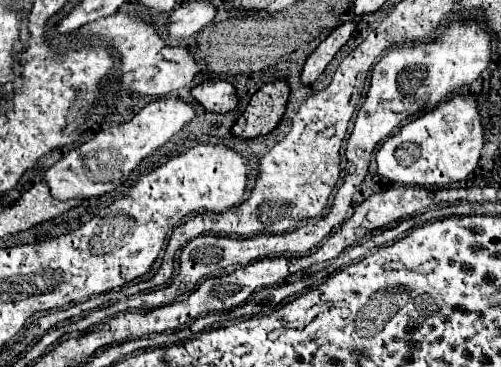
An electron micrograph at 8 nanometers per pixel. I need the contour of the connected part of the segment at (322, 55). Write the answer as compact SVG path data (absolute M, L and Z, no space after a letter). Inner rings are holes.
M344 23L340 27L336 27L306 59L304 69L300 73L300 81L304 85L310 85L318 79L318 75L326 69L326 65L330 63L330 59L338 53L338 49L350 39L352 31L356 29L356 23Z

